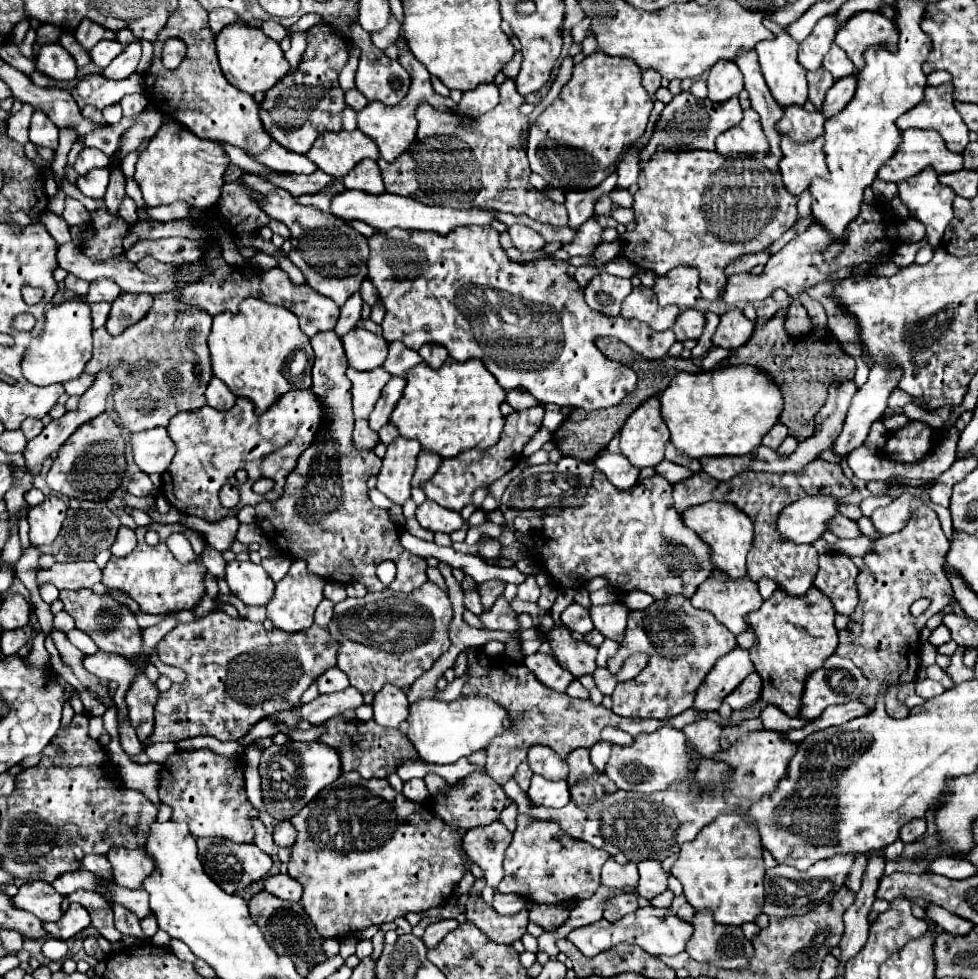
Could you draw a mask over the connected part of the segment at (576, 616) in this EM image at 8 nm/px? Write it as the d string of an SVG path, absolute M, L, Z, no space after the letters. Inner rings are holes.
M575 602L569 608L565 608L565 612L561 614L561 620L573 632L587 634L587 632L593 630L593 622L589 618L589 608L585 608L581 604L575 604Z

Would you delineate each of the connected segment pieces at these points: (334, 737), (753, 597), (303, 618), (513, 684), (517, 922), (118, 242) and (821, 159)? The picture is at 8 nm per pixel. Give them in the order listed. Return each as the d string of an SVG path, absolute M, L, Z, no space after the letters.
M335 716L325 722L327 732L319 738L319 742L333 746L341 754L343 772L359 772L363 778L385 778L387 774L395 772L395 766L399 760L417 760L417 752L413 744L395 728L383 728L375 720L359 722L359 720L345 720L341 716Z
M711 574L699 588L697 592L691 596L691 604L699 610L707 610L711 612L721 624L727 626L727 630L731 634L743 634L747 630L747 614L749 612L755 612L761 608L763 604L763 598L757 590L757 584L751 582L747 576L745 578L739 578L739 580L729 580L725 574Z
M293 560L287 576L277 584L275 596L267 604L267 618L273 622L273 628L279 628L283 632L307 630L313 624L313 612L317 604L323 600L323 586L325 586L325 580L307 572L307 566L303 560Z
M479 648L469 652L469 672L471 672L471 678L465 684L465 688L463 688L463 696L485 694L485 696L493 698L495 702L503 704L517 720L517 726L511 728L511 732L507 730L505 734L493 738L491 744L487 746L485 770L501 786L507 780L513 778L517 766L527 758L527 750L531 746L535 746L535 744L549 746L559 756L567 758L569 752L573 752L577 746L591 748L595 742L599 742L601 740L601 731L605 726L621 728L621 730L629 732L631 736L639 736L639 734L655 732L655 728L661 728L663 724L671 724L673 728L681 730L685 724L701 720L699 712L695 712L693 708L689 708L683 714L679 714L679 716L675 716L671 720L665 720L665 722L661 722L661 720L641 720L641 718L619 718L613 710L605 708L603 704L595 706L591 700L571 698L567 694L553 692L553 690L545 688L535 678L535 674L529 672L529 668L525 664L521 664L521 662L517 664L517 662L509 660L504 655L487 656Z
M483 898L467 900L465 916L471 924L475 924L483 934L497 944L511 944L525 934L527 928L527 910L521 910L513 916L501 916L491 906L483 902Z
M99 200L97 212L91 214L91 222L95 226L97 236L83 242L81 250L85 256L95 258L95 260L105 260L105 258L115 258L123 252L123 236L127 232L127 224L121 218L111 216L105 212L103 202Z
M781 136L781 152L783 160L779 162L779 170L791 194L799 196L813 178L827 176L823 136L807 144L795 144L795 140L791 140L789 136Z

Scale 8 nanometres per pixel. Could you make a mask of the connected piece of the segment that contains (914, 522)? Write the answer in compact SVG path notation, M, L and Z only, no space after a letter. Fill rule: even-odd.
M927 506L913 510L911 522L897 534L875 540L873 550L865 556L865 566L857 576L859 604L845 630L839 632L837 654L853 660L869 680L859 700L875 708L875 696L893 684L913 682L917 678L919 632L925 622L943 610L953 600L951 584L945 578L943 565L950 542L947 540L937 514ZM927 596L931 606L919 618L913 618L909 606L913 600Z

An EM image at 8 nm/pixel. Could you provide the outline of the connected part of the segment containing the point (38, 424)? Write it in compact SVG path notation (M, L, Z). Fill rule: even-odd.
M27 418L27 420L23 420L23 424L21 424L21 432L25 434L27 440L35 438L41 430L43 430L43 422L41 422L39 418Z

